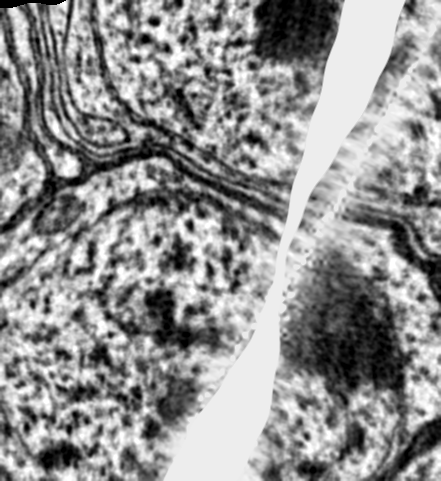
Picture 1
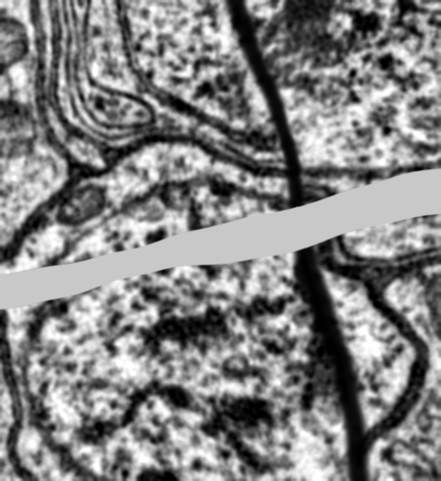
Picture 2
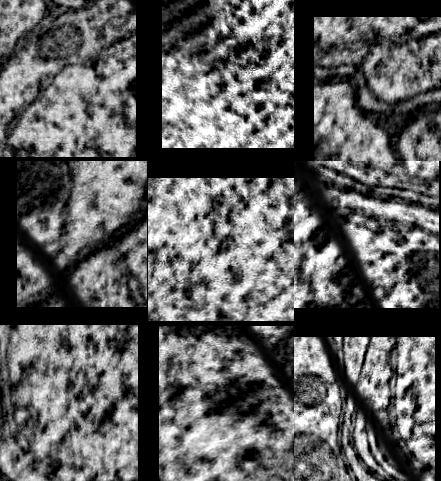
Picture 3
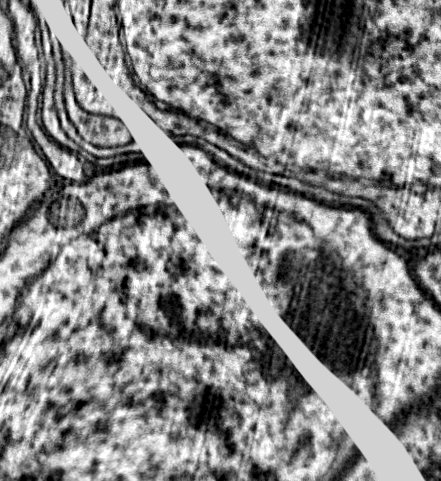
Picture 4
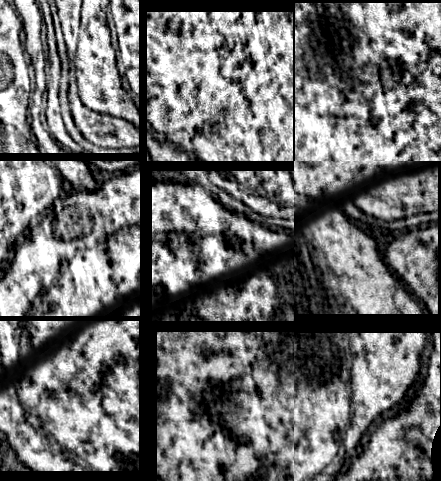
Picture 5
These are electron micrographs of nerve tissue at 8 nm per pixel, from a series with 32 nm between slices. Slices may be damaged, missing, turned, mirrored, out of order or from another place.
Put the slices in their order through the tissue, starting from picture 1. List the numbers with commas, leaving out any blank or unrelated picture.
1, 4, 3, 5, 2

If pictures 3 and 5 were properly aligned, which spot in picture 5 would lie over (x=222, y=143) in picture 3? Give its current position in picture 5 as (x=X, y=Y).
(x=364, y=161)

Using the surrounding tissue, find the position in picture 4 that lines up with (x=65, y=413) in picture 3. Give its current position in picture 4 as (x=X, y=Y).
(x=39, y=430)

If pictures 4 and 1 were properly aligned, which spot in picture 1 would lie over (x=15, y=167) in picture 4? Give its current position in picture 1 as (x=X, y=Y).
(x=15, y=169)

